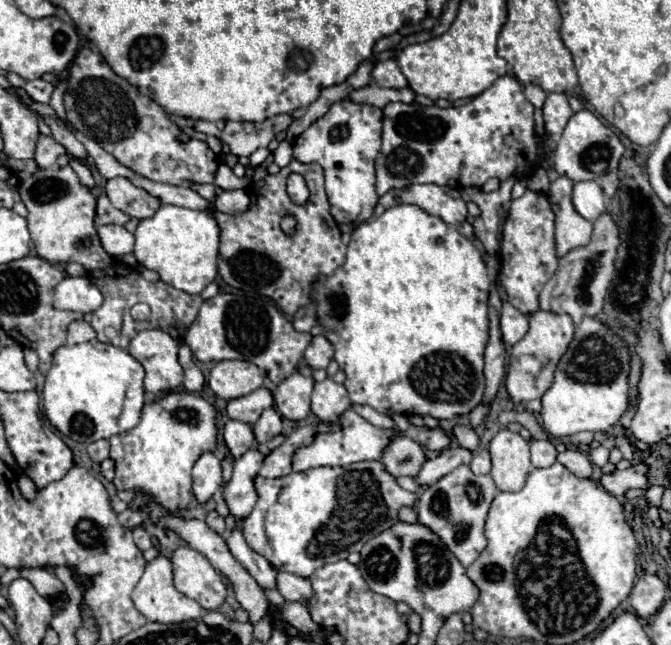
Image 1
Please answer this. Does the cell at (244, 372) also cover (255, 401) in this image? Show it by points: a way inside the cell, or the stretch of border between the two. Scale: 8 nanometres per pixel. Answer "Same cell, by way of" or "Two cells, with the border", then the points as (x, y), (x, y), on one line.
Two cells, with the border (227, 401), (240, 399), (242, 396), (247, 396), (248, 394), (250, 394), (250, 392), (255, 392), (258, 388), (261, 388), (265, 385)

